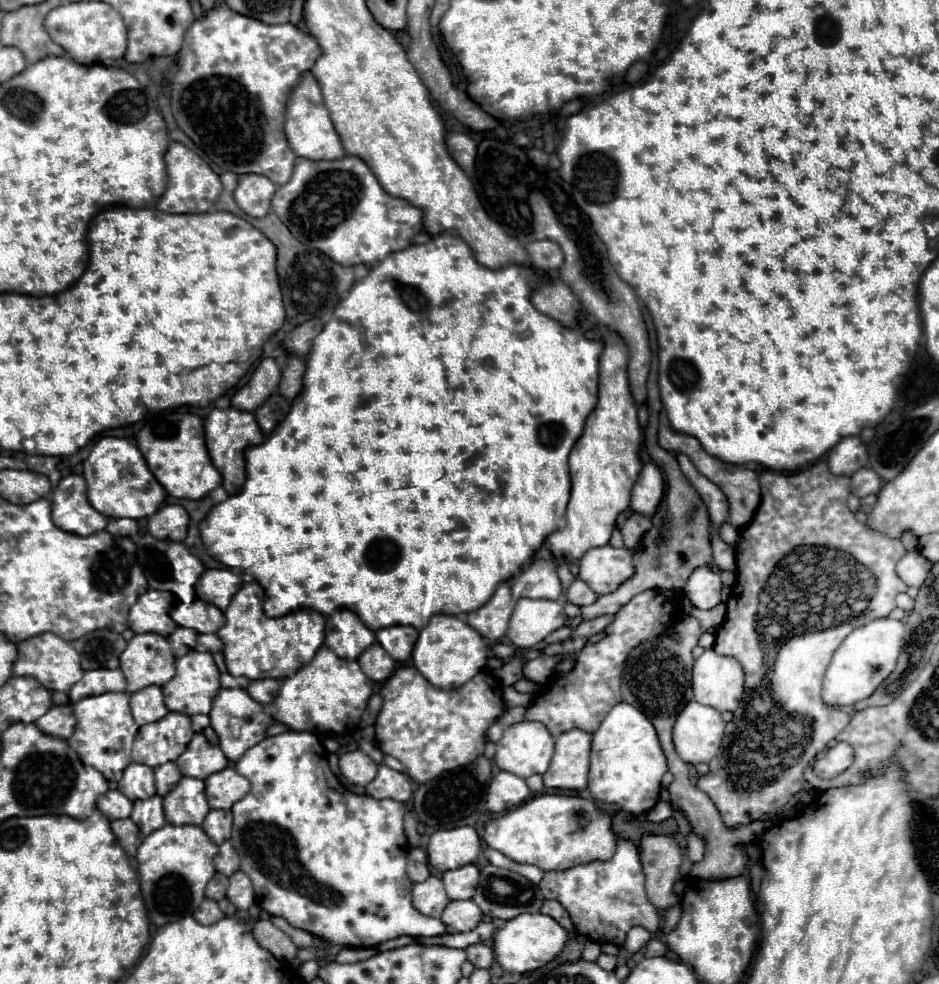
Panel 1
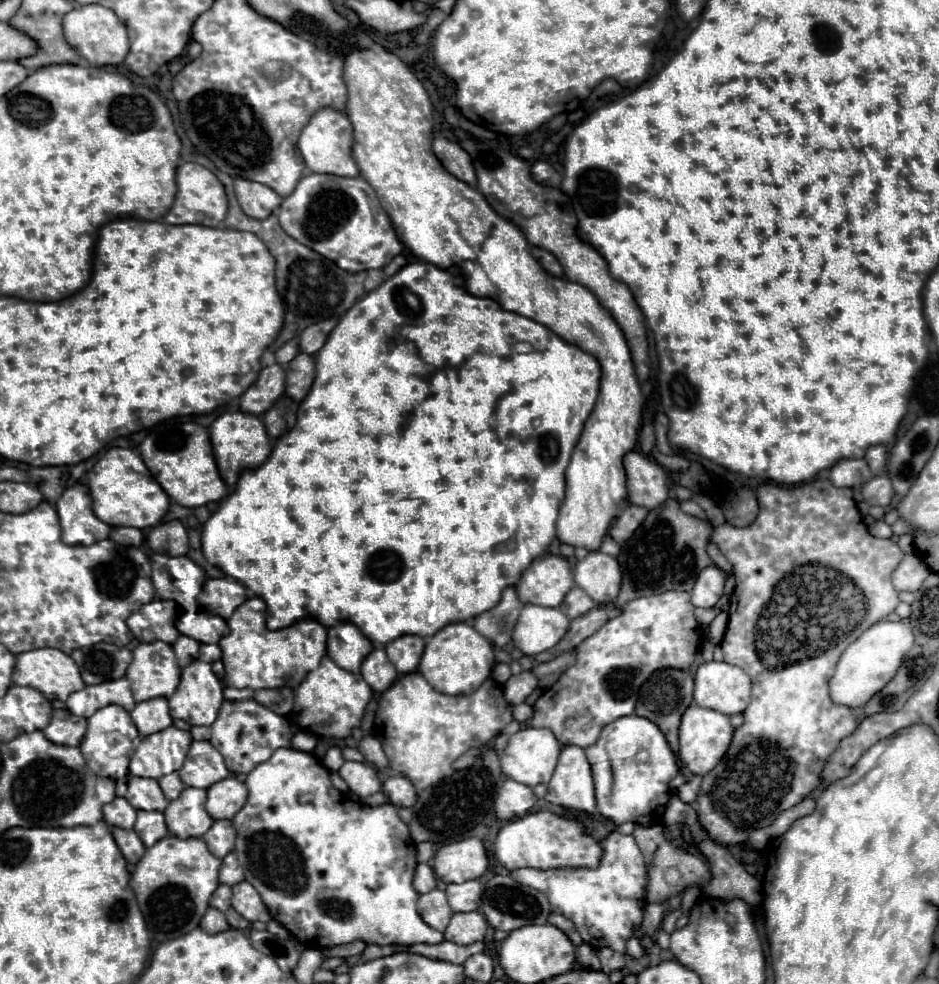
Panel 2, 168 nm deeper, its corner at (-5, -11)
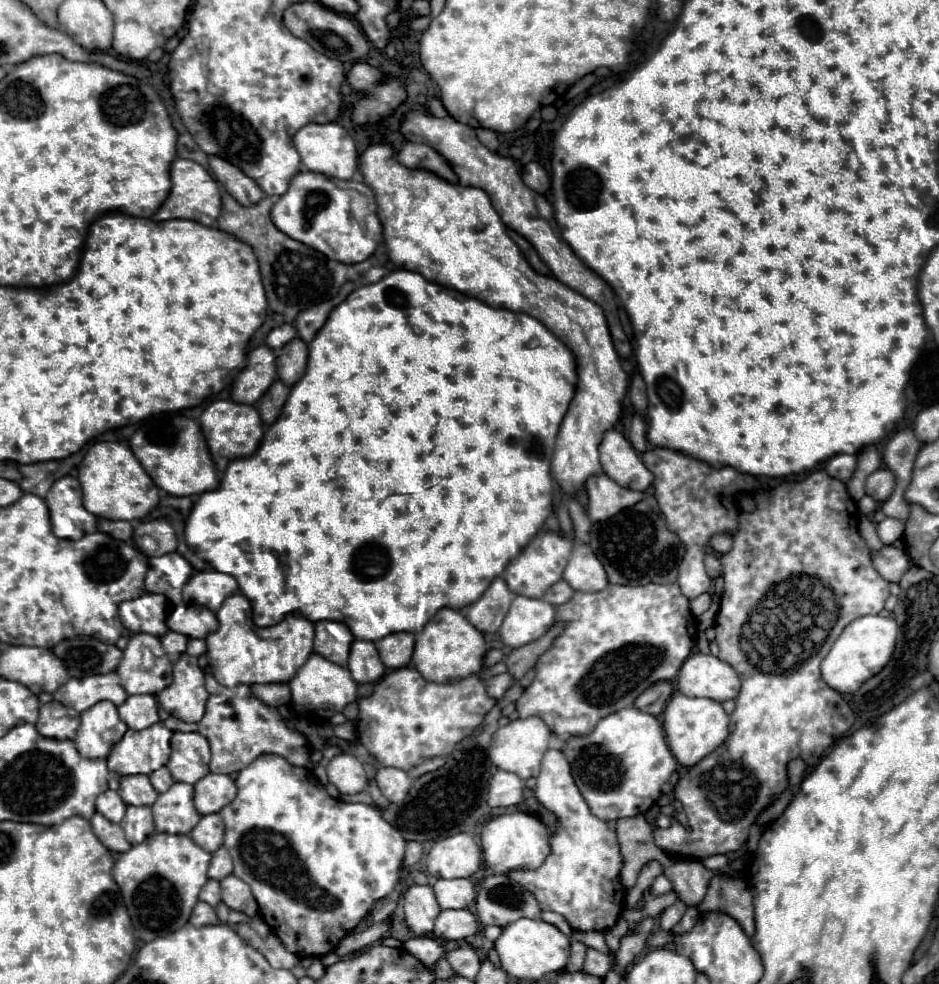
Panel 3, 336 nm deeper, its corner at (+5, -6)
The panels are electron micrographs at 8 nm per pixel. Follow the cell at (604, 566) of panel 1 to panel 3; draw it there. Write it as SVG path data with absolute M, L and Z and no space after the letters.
M586 543L574 547L572 559L564 569L564 581L568 581L574 591L600 591L608 585L604 567Z

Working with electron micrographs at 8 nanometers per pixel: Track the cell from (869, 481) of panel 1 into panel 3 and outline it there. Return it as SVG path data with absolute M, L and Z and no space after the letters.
M878 469L874 471L868 481L866 481L866 493L876 499L876 501L886 501L896 485L896 477L892 477L892 473L888 473L888 469Z

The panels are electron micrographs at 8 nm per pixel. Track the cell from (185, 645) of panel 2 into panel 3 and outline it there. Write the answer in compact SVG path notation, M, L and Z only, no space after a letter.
M172 631L162 635L160 641L162 641L162 647L164 647L166 655L170 657L170 661L176 661L186 651L186 645L188 645L188 637L184 637L182 633L172 633Z

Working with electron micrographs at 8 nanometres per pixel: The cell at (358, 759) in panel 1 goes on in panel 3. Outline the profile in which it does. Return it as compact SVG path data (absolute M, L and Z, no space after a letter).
M350 753L336 755L328 763L326 771L328 771L328 781L336 785L340 793L354 795L368 787L368 775L364 771L364 765Z

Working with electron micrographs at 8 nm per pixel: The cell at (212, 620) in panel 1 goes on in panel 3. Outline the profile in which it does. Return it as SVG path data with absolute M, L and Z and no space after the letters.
M178 605L168 615L168 627L176 633L182 633L186 637L204 639L208 633L218 629L216 615L210 609L204 609L200 605Z

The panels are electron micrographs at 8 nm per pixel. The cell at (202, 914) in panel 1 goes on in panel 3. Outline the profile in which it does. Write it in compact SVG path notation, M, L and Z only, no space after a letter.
M198 901L194 911L192 911L192 917L190 917L190 923L194 927L204 927L204 925L212 925L212 923L218 923L218 917L216 917L216 911L212 905L208 903L202 903Z

